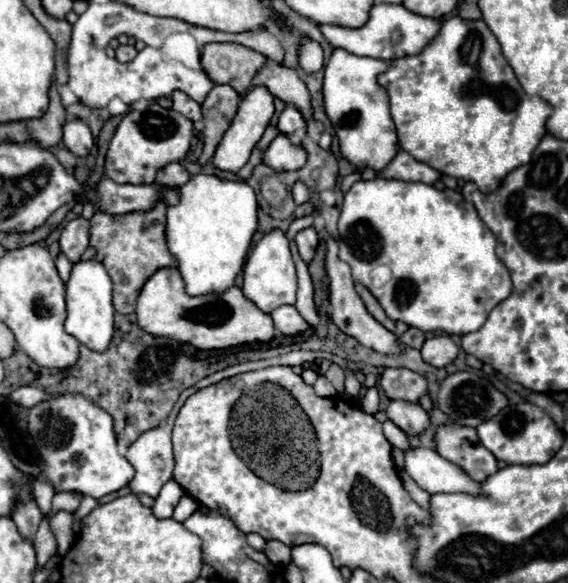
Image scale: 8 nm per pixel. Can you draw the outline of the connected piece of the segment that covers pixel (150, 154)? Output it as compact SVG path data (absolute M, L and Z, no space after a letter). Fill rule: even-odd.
M150 103L146 111L132 109L120 121L108 153L104 173L114 183L130 183L130 185L152 185L156 181L156 173L168 163L180 163L186 157L190 141L194 137L194 123L184 119L174 109L164 109L156 103Z

